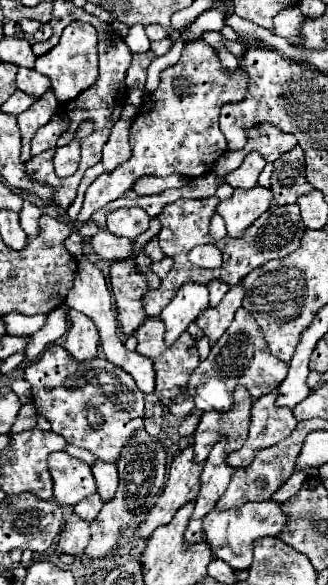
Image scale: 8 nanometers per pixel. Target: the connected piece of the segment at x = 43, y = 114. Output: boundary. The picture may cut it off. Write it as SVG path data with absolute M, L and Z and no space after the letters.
M49 89L27 111L17 115L22 143L21 158L24 158L24 163L31 158L31 140L35 135L35 131L39 127L43 127L45 123L49 123L49 119L55 115L57 107L59 107L59 101L55 97L55 91Z

